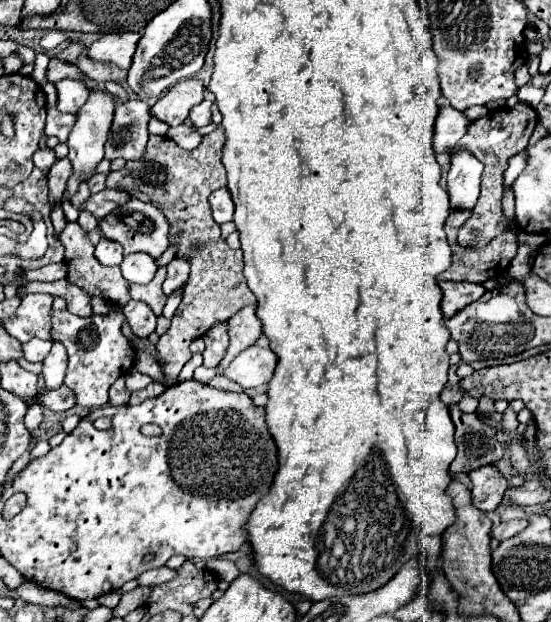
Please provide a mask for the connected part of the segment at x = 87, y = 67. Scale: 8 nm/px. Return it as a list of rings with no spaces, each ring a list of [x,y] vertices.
[[[80,54],[78,60],[76,60],[76,66],[80,68],[82,74],[86,74],[88,78],[96,80],[98,84],[104,84],[108,80],[114,80],[114,82],[120,82],[126,78],[126,70],[118,68],[116,64],[110,64],[110,62],[96,62],[96,60],[90,60],[86,54]]]

